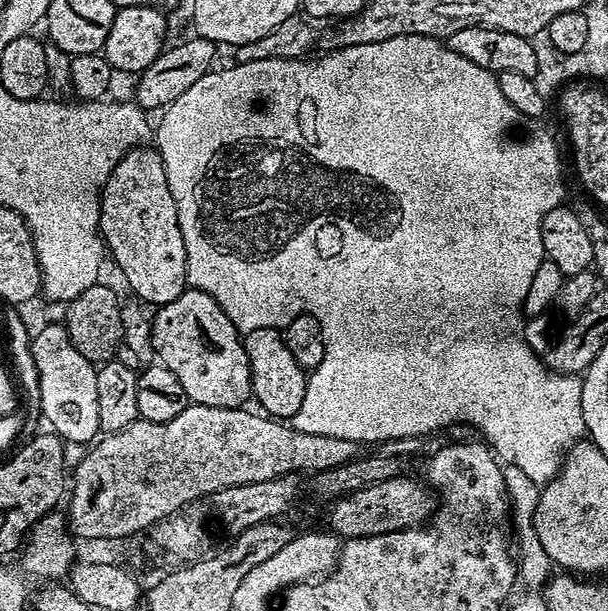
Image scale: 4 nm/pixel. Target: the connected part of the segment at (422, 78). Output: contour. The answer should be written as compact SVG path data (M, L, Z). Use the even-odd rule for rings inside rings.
M411 34L411 35L410 35L410 36L400 36L400 37L399 37L399 38L387 38L387 42L371 42L371 43L370 43L370 44L360 44L360 45L359 45L359 46L347 46L347 47L346 47L346 48L335 48L335 49L332 49L332 50L329 50L329 51L326 51L326 52L325 52L325 53L324 53L324 54L321 54L321 57L319 57L319 58L318 58L318 60L313 60L313 59L314 59L314 58L302 58L302 59L300 59L300 60L288 60L288 59L287 59L287 58L263 58L263 62L247 62L247 63L246 63L246 64L239 64L239 63L234 63L234 64L233 64L233 65L232 65L232 67L233 67L233 68L221 68L221 67L218 67L218 68L217 68L217 69L216 69L216 70L214 70L214 71L212 71L212 72L209 72L209 73L207 73L207 75L206 75L206 76L204 76L204 77L203 77L203 78L199 78L199 82L195 82L195 86L191 86L191 90L187 90L187 91L185 91L185 93L183 93L183 94L179 94L179 98L175 98L175 102L171 102L171 103L170 103L170 104L169 104L169 107L168 107L168 108L166 108L166 109L164 109L164 111L162 111L162 112L161 112L161 113L160 113L160 116L161 116L161 125L159 125L159 126L158 126L158 128L157 128L157 125L156 125L156 128L155 128L155 140L156 140L156 136L157 136L157 141L155 141L155 147L156 147L156 149L157 149L157 151L158 151L158 152L160 152L160 153L161 153L161 161L162 161L162 162L163 162L163 166L164 166L164 167L165 167L165 173L166 173L166 174L167 174L167 182L168 182L168 183L169 183L169 189L170 189L170 190L171 190L171 194L172 194L172 195L173 195L173 197L174 197L174 198L175 198L175 202L176 202L176 203L177 203L177 217L178 217L178 218L179 218L179 226L180 226L180 227L181 227L181 229L182 229L182 230L183 230L183 246L184 246L184 247L185 247L185 249L186 249L186 250L187 250L187 262L186 262L186 263L185 263L185 278L186 278L186 281L187 281L187 284L188 284L188 287L190 287L190 288L198 288L198 289L199 289L199 290L203 290L203 291L204 291L204 292L206 292L206 293L207 293L207 294L211 294L211 298L215 298L215 302L219 302L219 306L223 306L223 310L224 310L224 311L225 311L225 313L226 313L226 314L227 314L227 318L231 318L231 322L232 322L232 323L233 323L233 325L234 325L234 326L235 326L235 327L237 327L237 331L238 331L238 332L240 332L240 333L242 333L242 334L244 334L244 333L246 333L246 332L250 332L250 331L251 331L251 330L255 330L255 329L256 329L256 328L279 328L279 329L282 329L282 330L284 330L284 329L285 329L285 327L286 327L286 326L288 326L288 325L289 325L289 323L290 323L290 322L291 322L291 321L293 321L293 320L294 320L294 319L295 319L295 318L299 318L299 317L300 317L300 316L313 316L313 317L314 317L314 318L316 318L316 320L317 320L317 321L319 321L319 322L320 322L320 323L321 323L321 325L322 325L322 326L323 326L323 338L324 338L324 339L325 339L325 349L324 349L324 350L323 350L323 362L322 362L322 363L321 363L321 366L320 366L320 369L321 369L321 371L322 371L322 372L324 372L324 374L325 374L325 384L317 384L317 412L297 412L297 413L299 413L299 415L300 415L300 416L301 416L301 420L291 420L291 423L292 423L292 426L293 426L293 428L294 428L294 429L295 429L295 430L299 430L299 431L300 431L300 432L302 432L302 433L303 433L303 434L319 434L319 435L320 435L320 436L330 436L330 437L331 437L331 438L347 438L347 439L348 439L348 440L353 440L353 441L355 441L355 443L357 443L357 444L358 444L358 445L359 445L359 446L365 446L365 444L373 444L373 445L369 445L369 446L377 446L377 445L380 445L380 444L377 444L377 443L379 443L379 442L380 442L380 440L405 440L405 439L407 439L407 438L408 438L408 436L425 436L425 435L427 435L427 434L428 434L428 432L437 432L437 431L439 431L439 430L440 430L440 428L449 428L449 427L451 427L451 426L452 426L452 424L470 424L470 426L471 426L471 427L473 427L473 428L478 428L478 430L479 430L479 431L481 431L481 432L482 432L482 434L483 434L483 435L485 435L485 436L482 436L482 437L483 437L483 440L484 440L484 443L486 443L486 444L488 444L488 445L489 445L489 447L490 447L490 448L492 448L492 449L493 449L493 451L494 451L494 453L496 453L496 455L497 455L497 456L498 456L498 457L500 457L500 459L501 459L501 460L502 460L502 461L504 461L504 463L506 463L506 464L514 464L514 465L515 465L515 466L519 466L519 468L520 468L520 469L522 469L522 470L523 470L523 471L524 471L524 473L526 473L526 474L527 474L527 475L528 475L528 477L529 477L529 478L531 478L531 480L532 480L532 482L535 482L535 483L536 483L536 484L538 484L538 485L540 485L540 486L544 486L544 485L546 485L546 484L548 484L548 483L549 483L549 481L550 481L550 480L552 480L552 479L553 479L553 477L554 477L554 476L556 476L556 475L557 475L557 472L558 472L558 470L559 470L559 469L561 469L561 462L562 462L562 460L564 460L564 459L565 459L565 453L566 453L566 452L568 452L568 450L569 450L569 448L570 448L570 446L571 446L571 445L573 445L573 444L575 444L575 443L578 443L578 441L580 441L580 440L581 440L581 439L582 439L582 437L584 437L584 436L585 436L585 435L586 435L586 430L585 430L585 423L584 423L584 422L583 422L583 406L582 406L582 405L581 405L581 381L582 381L582 377L581 377L581 376L580 376L580 375L577 375L577 374L570 374L570 373L567 373L567 372L554 372L554 371L553 371L553 369L552 369L552 368L550 368L550 367L549 367L549 365L548 365L548 364L546 364L546 363L545 363L545 361L544 361L544 359L542 359L542 357L541 357L541 356L540 356L540 355L538 355L538 353L536 353L536 352L534 352L534 351L533 351L533 349L532 349L532 348L530 348L530 347L529 347L529 345L528 345L528 344L526 344L526 342L525 342L525 333L524 333L524 331L523 331L523 309L524 309L524 306L525 306L525 299L526 299L526 298L527 298L527 292L528 292L528 291L529 291L529 290L531 290L531 282L532 282L532 280L533 280L533 279L535 279L535 270L539 270L539 266L540 266L540 265L541 265L541 263L542 263L542 262L544 262L544 261L545 261L545 260L546 260L546 258L545 258L545 251L544 251L544 250L543 250L543 242L542 242L542 241L541 241L541 223L542 223L542 222L543 222L543 218L544 218L544 217L545 217L545 215L546 215L546 214L548 214L548 212L549 212L549 211L550 211L550 210L551 210L551 209L552 209L552 208L556 208L556 207L558 207L558 205L560 205L560 204L561 204L561 203L562 203L562 201L564 201L564 200L561 200L561 199L563 199L563 198L564 198L564 196L565 196L565 184L564 184L564 182L563 182L563 181L561 181L561 156L560 156L560 154L559 154L559 153L557 153L557 144L556 144L556 142L555 142L555 141L553 141L553 140L552 140L552 138L551 138L551 137L549 137L549 136L548 136L548 134L547 134L547 133L545 133L545 132L544 132L544 130L543 130L543 129L541 129L541 128L533 128L533 129L529 129L529 128L525 128L525 129L523 129L523 130L522 130L522 132L521 132L521 128L520 128L520 124L523 124L523 117L521 117L521 115L520 115L520 114L519 114L519 110L515 110L515 106L511 106L511 105L510 105L510 104L509 104L509 103L508 103L508 102L507 102L507 98L503 98L503 90L499 90L499 82L498 82L498 81L497 81L497 77L496 77L496 75L494 75L494 73L491 73L491 72L488 72L488 71L487 71L487 70L483 70L483 66L475 66L475 62L467 62L467 58L463 58L463 54L455 54L455 50L451 50L451 49L450 49L450 48L449 48L449 45L448 45L448 43L445 43L445 42L442 42L442 41L441 41L441 40L440 40L440 39L438 39L438 37L436 37L436 36L420 36L420 35L419 35L419 34Z

